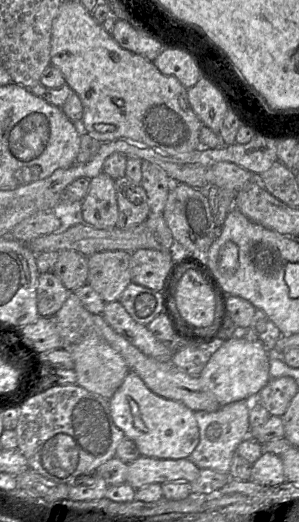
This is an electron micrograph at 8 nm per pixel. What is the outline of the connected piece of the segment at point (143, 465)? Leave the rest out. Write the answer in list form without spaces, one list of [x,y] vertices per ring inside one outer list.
[[[140,455],[128,464],[126,483],[139,489],[152,483],[193,482],[199,473],[200,469],[188,458],[159,459]]]

